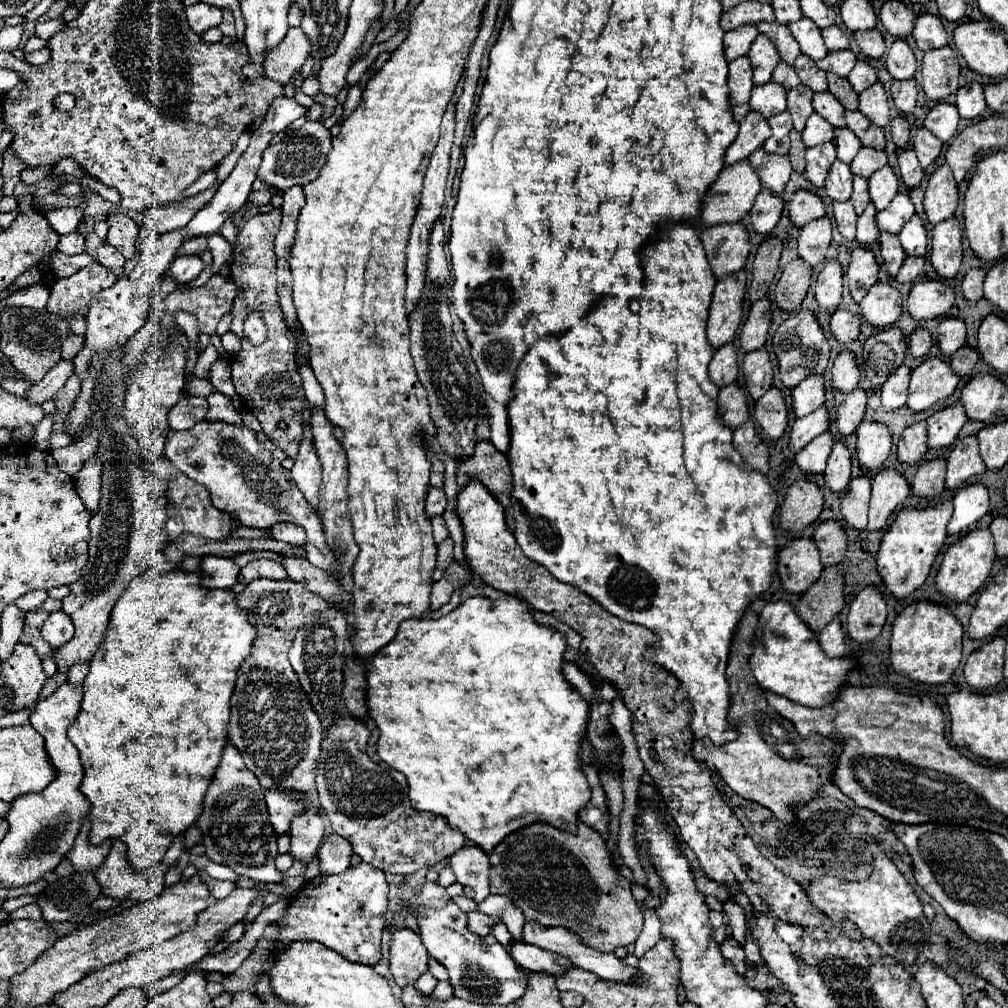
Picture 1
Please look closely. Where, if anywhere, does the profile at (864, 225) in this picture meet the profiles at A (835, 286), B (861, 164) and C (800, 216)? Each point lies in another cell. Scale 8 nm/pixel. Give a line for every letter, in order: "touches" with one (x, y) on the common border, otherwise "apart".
A: apart
B: apart
C: apart

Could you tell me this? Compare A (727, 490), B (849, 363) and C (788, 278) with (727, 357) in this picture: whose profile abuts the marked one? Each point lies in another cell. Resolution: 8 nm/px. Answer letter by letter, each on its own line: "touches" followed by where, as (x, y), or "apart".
A: touches (709, 373)
B: apart
C: apart

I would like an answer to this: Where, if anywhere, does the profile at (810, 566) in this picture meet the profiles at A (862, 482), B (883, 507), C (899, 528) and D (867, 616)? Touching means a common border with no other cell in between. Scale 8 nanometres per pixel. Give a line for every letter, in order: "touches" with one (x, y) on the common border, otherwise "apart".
A: apart
B: apart
C: apart
D: apart

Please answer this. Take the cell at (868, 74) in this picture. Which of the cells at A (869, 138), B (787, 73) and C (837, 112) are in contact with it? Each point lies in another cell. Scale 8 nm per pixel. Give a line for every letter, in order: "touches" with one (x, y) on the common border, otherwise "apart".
A: apart
B: apart
C: apart

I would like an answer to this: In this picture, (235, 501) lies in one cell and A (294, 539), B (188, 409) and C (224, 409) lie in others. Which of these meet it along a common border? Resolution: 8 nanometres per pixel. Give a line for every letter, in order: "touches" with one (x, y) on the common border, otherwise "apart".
A: touches (294, 524)
B: touches (188, 429)
C: touches (222, 421)

